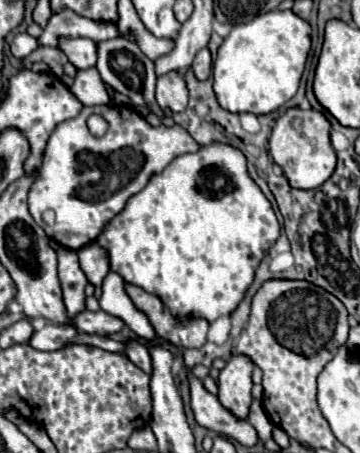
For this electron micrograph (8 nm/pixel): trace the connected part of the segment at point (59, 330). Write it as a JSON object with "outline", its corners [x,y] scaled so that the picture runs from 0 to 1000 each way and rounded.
{"outline":[[[108,702],[92,706],[86,715],[97,735],[92,735],[81,762],[108,770],[108,775],[164,775],[175,766],[219,762],[219,757],[275,766],[292,775],[314,775],[314,779],[342,775],[342,762],[331,753],[314,753],[314,748],[281,744],[281,740],[219,735],[203,717],[192,717],[192,711],[153,715],[131,704]]]}

